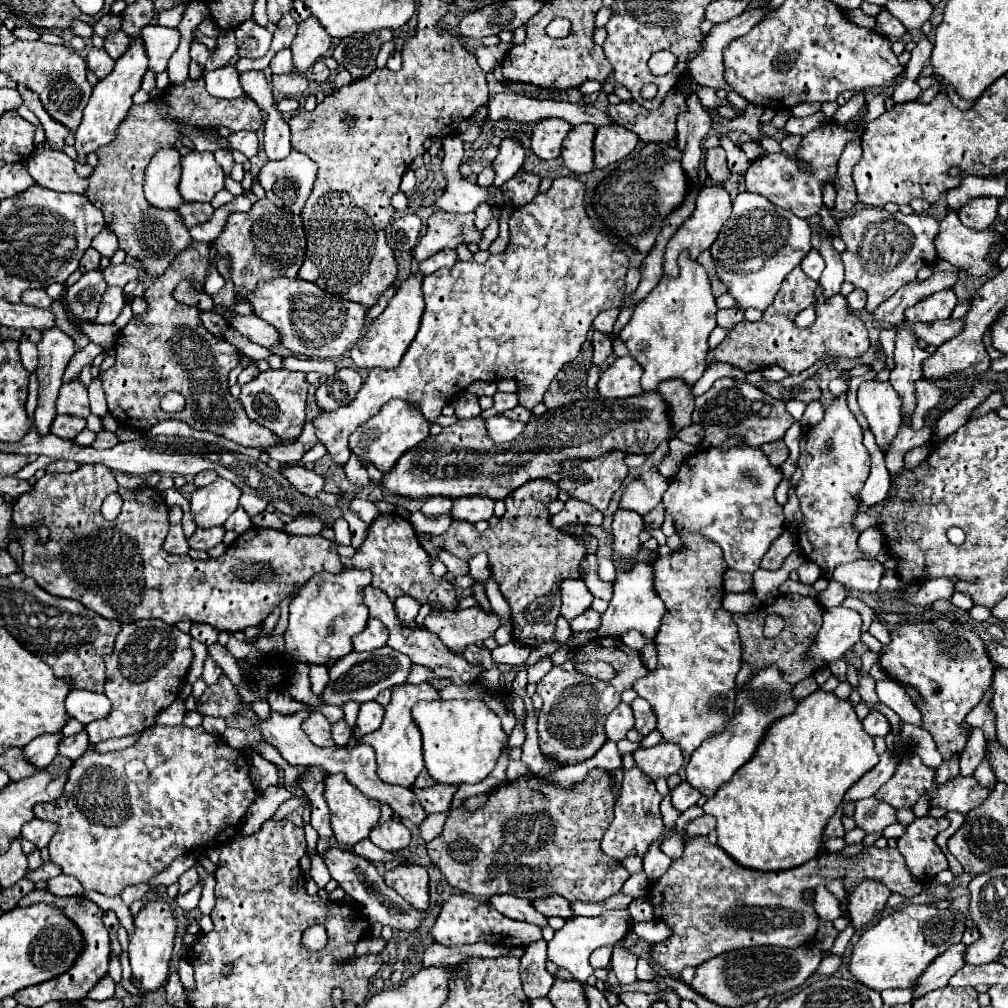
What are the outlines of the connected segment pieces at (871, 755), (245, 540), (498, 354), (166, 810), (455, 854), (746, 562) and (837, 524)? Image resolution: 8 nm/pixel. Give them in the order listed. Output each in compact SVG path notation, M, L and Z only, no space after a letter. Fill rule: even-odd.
M817 689L801 699L791 715L773 721L755 755L735 771L727 785L721 785L715 797L707 799L703 811L717 821L717 843L743 867L759 871L791 869L811 861L819 851L819 841L827 819L837 811L845 791L857 783L879 757L873 751L873 737L865 733L849 699L839 699L835 693Z
M81 465L77 471L73 473L45 473L33 487L29 493L23 493L17 501L15 501L15 507L13 507L13 525L19 529L19 543L23 547L23 565L21 565L21 571L35 579L39 587L43 587L47 593L51 595L57 595L57 597L67 597L67 599L75 599L75 601L81 601L87 609L99 613L101 617L107 617L107 619L117 619L121 623L131 623L131 621L137 621L137 619L149 619L149 617L159 617L171 625L179 623L179 621L191 621L191 623L207 623L219 631L243 631L245 627L249 625L261 625L265 621L265 617L277 607L281 605L281 601L285 599L293 599L301 587L317 573L321 571L327 571L327 573L341 573L345 567L339 559L339 553L337 553L337 543L333 541L327 541L323 539L321 535L311 535L311 537L299 537L299 535L289 535L285 531L273 531L273 529L263 529L263 527L253 527L251 531L243 533L237 537L237 541L233 541L227 551L217 557L217 559L207 559L207 561L199 561L199 559L191 559L189 555L171 555L163 549L163 541L167 537L167 531L169 531L169 519L167 519L167 503L163 499L163 495L159 491L155 491L153 487L139 487L139 489L121 489L115 481L115 475L111 469L107 469L105 465ZM113 491L119 491L121 497L123 497L123 507L121 507L121 513L115 521L105 521L103 515L101 515L101 505L103 505L103 499L113 493ZM39 525L45 525L49 529L49 539L47 541L39 541L39 535L37 535L37 527Z
M555 179L547 193L539 193L535 201L515 209L509 219L511 241L501 255L491 255L483 265L459 261L455 267L439 269L423 279L425 313L419 333L401 363L391 371L371 369L361 391L349 405L343 405L337 411L321 411L313 419L317 439L327 447L335 463L345 465L351 455L349 435L391 399L415 403L427 421L435 421L453 395L463 391L469 383L515 379L517 383L527 385L527 389L517 393L519 405L531 411L543 401L543 393L557 371L577 357L593 319L605 309L619 307L623 297L627 257L605 235L593 229L583 207L583 193L585 187L579 179Z
M153 725L141 731L141 737L135 741L135 745L121 749L121 751L111 751L111 753L95 753L95 751L87 751L83 753L79 759L73 761L73 767L69 769L67 775L67 783L65 783L65 791L59 799L51 801L51 803L37 803L35 809L35 817L43 819L43 821L53 821L59 825L57 833L53 835L51 843L49 843L49 855L51 861L55 865L59 865L63 869L65 875L73 875L79 879L79 883L85 889L93 889L97 893L103 895L119 895L125 887L129 885L141 885L141 883L149 883L151 877L155 877L157 873L161 873L163 869L169 867L169 863L179 857L185 855L187 851L199 851L199 849L209 849L209 847L219 847L221 843L225 843L227 839L231 839L241 823L241 819L245 817L249 805L253 803L257 791L249 779L249 767L247 767L247 759L245 753L239 753L237 749L229 747L227 743L223 743L217 735L207 733L203 727L185 727L185 725L175 725L175 727L163 727L163 725Z
M593 769L581 785L569 791L555 789L537 777L521 777L517 781L501 783L491 791L487 805L481 811L467 813L461 807L453 809L445 821L445 829L439 837L427 843L427 853L433 865L445 875L449 885L465 891L473 897L489 899L495 893L511 893L533 901L543 893L559 893L567 901L599 903L621 891L629 873L619 861L603 855L599 843L613 821L615 797L609 787L609 773Z
M749 445L727 451L705 449L683 459L679 473L663 495L663 505L673 515L677 533L697 533L715 541L723 549L729 569L753 573L759 569L771 541L783 531L783 511L773 497L781 479L781 471L767 463L761 449Z
M841 393L831 401L823 421L813 429L803 431L799 447L801 455L797 467L803 471L803 477L797 483L797 497L805 515L805 521L799 527L799 549L807 559L827 571L825 577L829 579L829 571L837 565L861 557L857 549L859 533L851 527L851 521L861 503L859 491L869 475L869 453L863 445L863 429L847 407L847 393Z

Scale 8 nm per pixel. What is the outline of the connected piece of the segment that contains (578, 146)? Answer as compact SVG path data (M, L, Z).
M579 125L573 127L571 133L565 137L561 147L561 159L563 165L575 173L585 175L595 169L593 165L593 137L597 127L595 125Z

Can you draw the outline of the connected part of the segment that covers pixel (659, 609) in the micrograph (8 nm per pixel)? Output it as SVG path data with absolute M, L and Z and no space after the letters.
M635 561L631 569L617 569L617 581L613 585L613 597L609 601L607 611L601 615L601 627L597 635L601 637L621 637L629 629L641 631L645 637L653 639L659 631L661 619L665 617L667 609L663 601L659 601L655 587L653 587L653 567L641 561Z

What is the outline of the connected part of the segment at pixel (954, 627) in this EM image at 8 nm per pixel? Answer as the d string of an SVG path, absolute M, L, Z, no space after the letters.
M943 617L933 623L917 621L913 625L897 625L891 631L891 643L881 651L879 663L893 681L913 685L921 693L923 703L917 707L923 713L923 729L933 735L943 759L949 759L951 753L961 753L967 741L961 733L961 723L981 701L983 691L993 679L993 663L969 623L953 623Z

